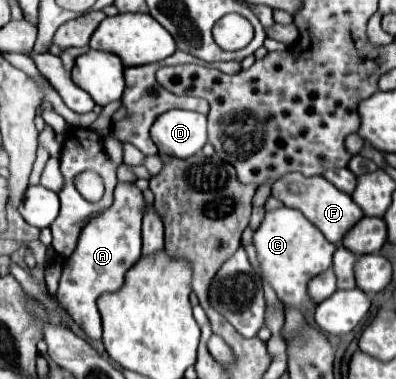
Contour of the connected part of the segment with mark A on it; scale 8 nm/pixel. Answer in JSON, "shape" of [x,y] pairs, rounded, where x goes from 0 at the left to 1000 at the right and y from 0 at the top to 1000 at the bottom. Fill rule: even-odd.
{"shape":[[[295,483],[285,541],[205,609],[194,657],[164,689],[144,784],[169,810],[179,842],[210,863],[225,894],[255,894],[255,842],[245,784],[265,768],[295,768],[311,752],[316,720],[356,678],[356,578],[366,520],[341,483]]]}

